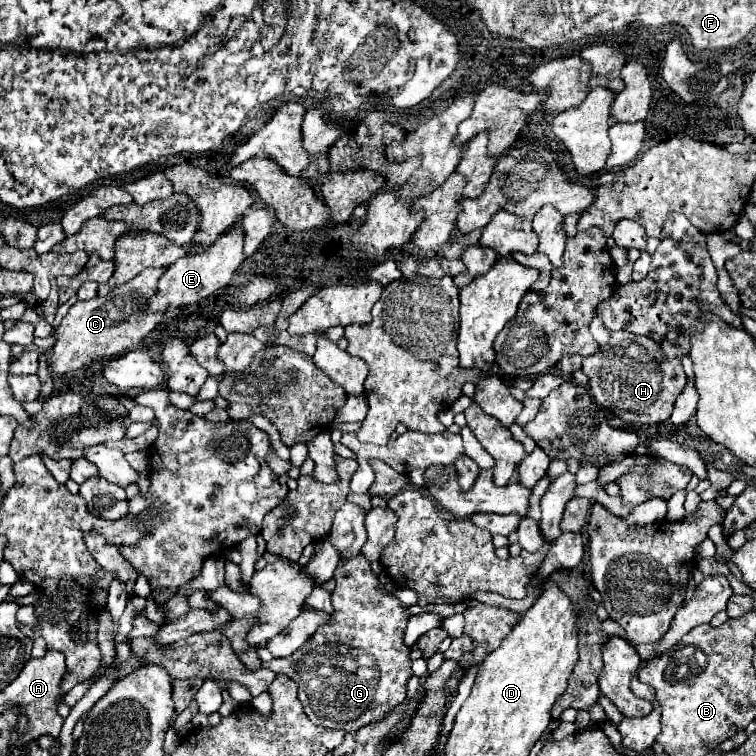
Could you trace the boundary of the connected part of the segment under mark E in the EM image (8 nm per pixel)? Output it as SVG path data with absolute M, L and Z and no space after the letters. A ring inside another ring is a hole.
M237 222L227 232L219 234L219 238L211 246L207 246L201 254L197 252L197 254L181 256L179 262L171 264L169 270L159 278L159 290L149 302L149 312L165 312L165 310L173 310L177 306L187 306L187 304L199 302L199 300L219 292L221 288L225 288L245 258L243 236L245 236L245 232Z

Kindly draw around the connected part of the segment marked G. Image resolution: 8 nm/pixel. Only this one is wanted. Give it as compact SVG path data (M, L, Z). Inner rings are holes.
M363 554L343 560L337 566L333 578L337 580L337 588L333 590L335 612L333 622L329 622L327 630L319 630L319 634L309 638L293 656L275 658L267 648L257 648L257 654L261 658L263 668L269 668L277 674L285 674L293 678L297 684L301 684L301 704L311 722L321 724L325 728L357 732L361 726L367 726L383 718L383 714L387 714L391 706L397 706L397 702L405 700L407 680L413 676L409 658L411 650L403 642L409 612L407 606L403 606L395 596L377 592L379 578L373 574L371 564L365 560Z

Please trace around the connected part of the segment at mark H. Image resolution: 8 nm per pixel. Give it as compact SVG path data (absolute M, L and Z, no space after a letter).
M627 330L609 332L609 342L595 354L583 358L581 370L589 378L589 390L599 406L611 410L627 424L659 424L665 422L677 396L687 384L679 358L665 358L661 346L647 338Z

